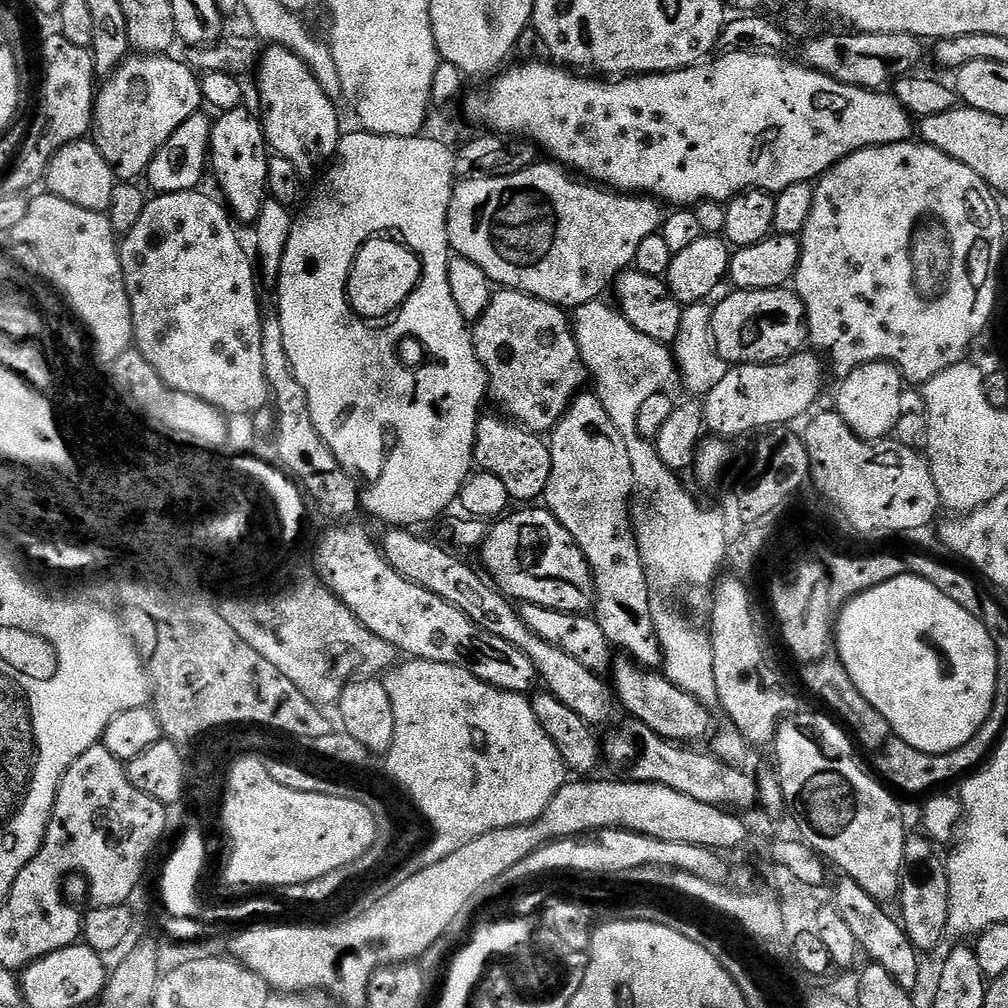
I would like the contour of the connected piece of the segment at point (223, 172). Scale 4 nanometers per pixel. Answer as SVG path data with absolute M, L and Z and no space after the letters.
M241 106L221 113L213 121L209 155L210 168L216 174L225 205L239 223L251 225L267 197L270 152L257 115L246 109Z

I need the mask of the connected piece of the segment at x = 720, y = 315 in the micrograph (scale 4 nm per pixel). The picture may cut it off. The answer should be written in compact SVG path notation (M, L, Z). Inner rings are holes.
M785 286L783 288L771 288L770 290L746 290L741 292L739 290L729 291L729 296L719 305L718 303L712 310L712 333L714 334L714 342L718 354L729 365L735 366L737 364L775 364L777 360L785 360L788 356L794 356L797 352L805 347L808 339L808 320L804 317L804 303L800 300L800 295L796 293L791 287Z

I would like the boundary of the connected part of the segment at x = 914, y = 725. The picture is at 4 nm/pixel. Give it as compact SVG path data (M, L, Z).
M905 574L882 582L839 609L834 648L854 686L886 718L891 735L926 754L942 755L964 746L986 722L995 702L998 662L996 647L979 615L964 610L926 577Z

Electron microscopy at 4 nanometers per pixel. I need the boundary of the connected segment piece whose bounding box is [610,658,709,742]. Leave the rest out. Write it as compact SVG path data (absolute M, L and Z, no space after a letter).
M616 658L612 661L610 669L610 683L616 693L619 705L629 713L629 717L640 720L650 730L654 730L664 740L671 742L690 742L686 740L700 740L704 736L704 731L708 728L709 709L701 704L699 700L692 697L686 690L674 686L667 676L656 670L641 668L635 660L631 658Z

